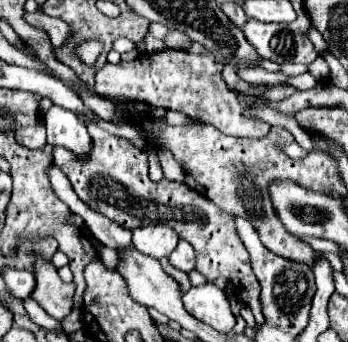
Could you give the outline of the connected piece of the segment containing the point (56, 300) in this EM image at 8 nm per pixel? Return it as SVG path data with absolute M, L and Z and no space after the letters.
M39 259L35 265L37 287L31 297L57 321L65 319L73 309L73 283L63 283L51 261Z

